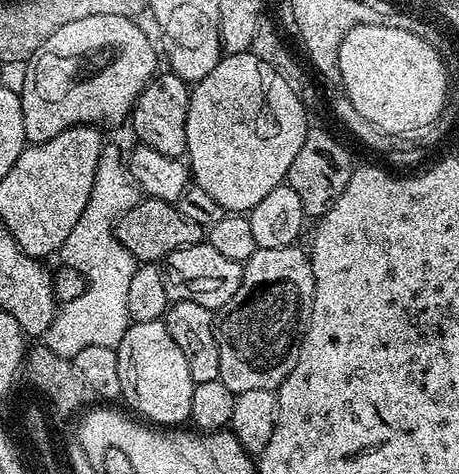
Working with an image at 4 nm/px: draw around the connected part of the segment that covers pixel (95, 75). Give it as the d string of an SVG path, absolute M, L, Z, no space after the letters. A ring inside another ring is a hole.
M88 16L57 29L44 44L40 44L39 50L25 63L26 79L20 85L27 143L47 142L70 126L97 124L107 128L121 122L123 125L129 119L134 101L154 79L160 66L160 54L155 43L154 46L150 43L149 36L138 24L135 19L124 16Z

